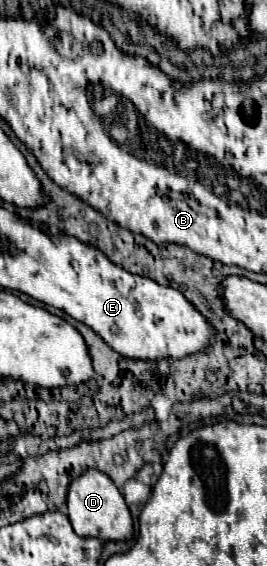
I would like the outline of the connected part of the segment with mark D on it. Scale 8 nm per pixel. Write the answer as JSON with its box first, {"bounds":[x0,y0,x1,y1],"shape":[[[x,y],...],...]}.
{"bounds":[67,469,133,541],"shape":[[[87,469],[81,477],[69,483],[67,507],[69,507],[69,521],[77,535],[97,537],[103,541],[127,541],[133,535],[133,519],[123,495],[113,485],[113,481],[97,469]]]}

